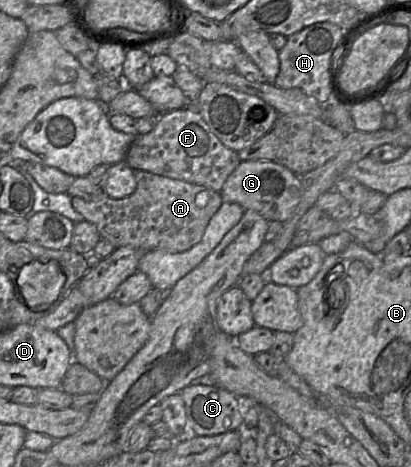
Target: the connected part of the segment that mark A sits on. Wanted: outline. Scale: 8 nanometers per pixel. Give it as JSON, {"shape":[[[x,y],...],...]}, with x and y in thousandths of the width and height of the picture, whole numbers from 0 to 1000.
{"shape":[[[328,366],[326,373],[331,405],[316,420],[277,426],[253,415],[226,430],[175,422],[178,445],[207,473],[236,486],[246,512],[263,514],[280,531],[321,527],[355,540],[440,542],[482,522],[511,469],[543,435],[535,413],[355,366]]]}

